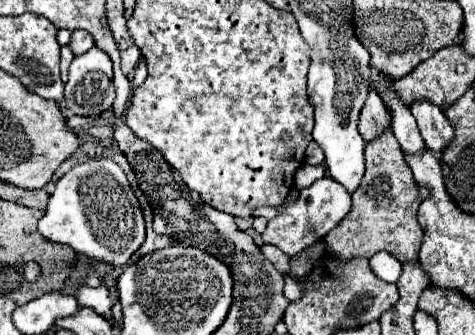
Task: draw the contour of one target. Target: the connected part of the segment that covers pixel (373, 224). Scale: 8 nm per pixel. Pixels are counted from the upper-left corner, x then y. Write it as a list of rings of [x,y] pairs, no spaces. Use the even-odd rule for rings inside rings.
[[[388,129],[382,137],[366,145],[366,173],[360,187],[352,193],[350,213],[324,237],[326,255],[340,261],[350,261],[354,257],[370,259],[374,253],[386,251],[400,263],[418,259],[420,241],[424,237],[424,231],[416,219],[418,207],[420,197],[416,191],[416,181],[402,157],[392,129]]]

